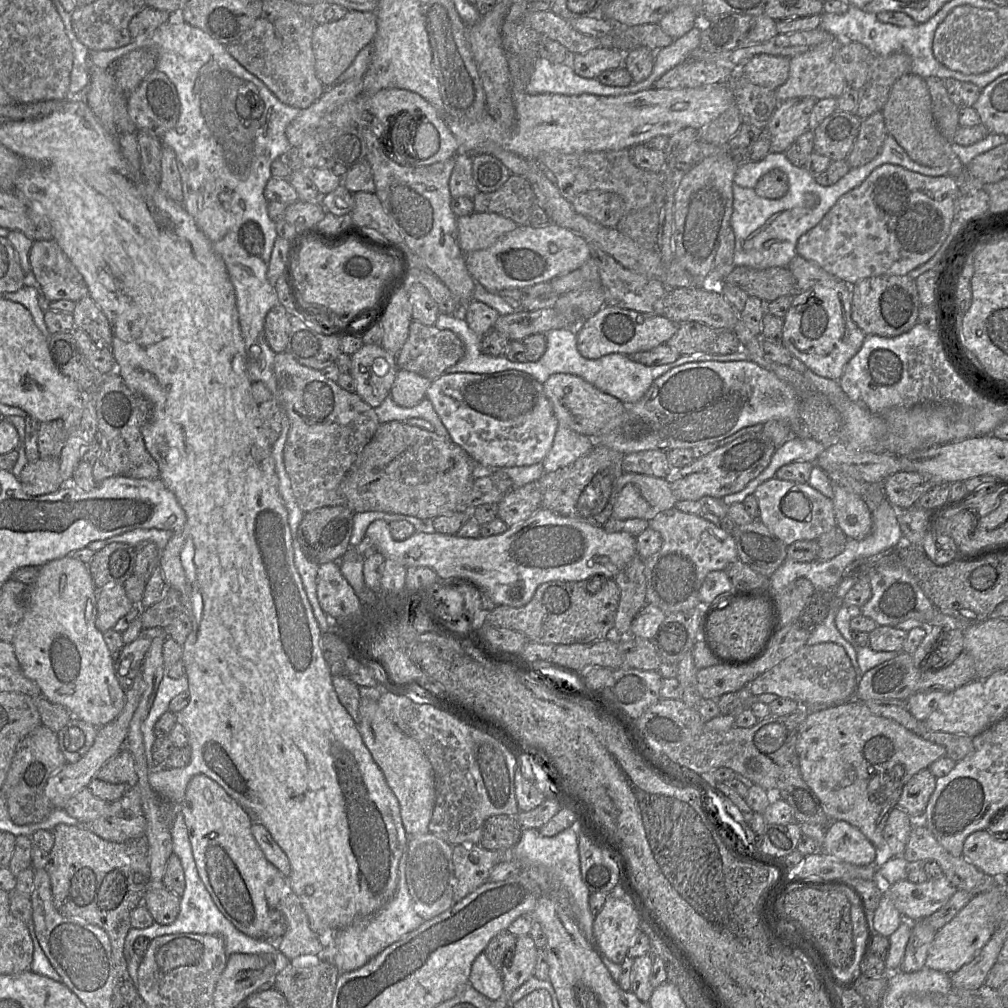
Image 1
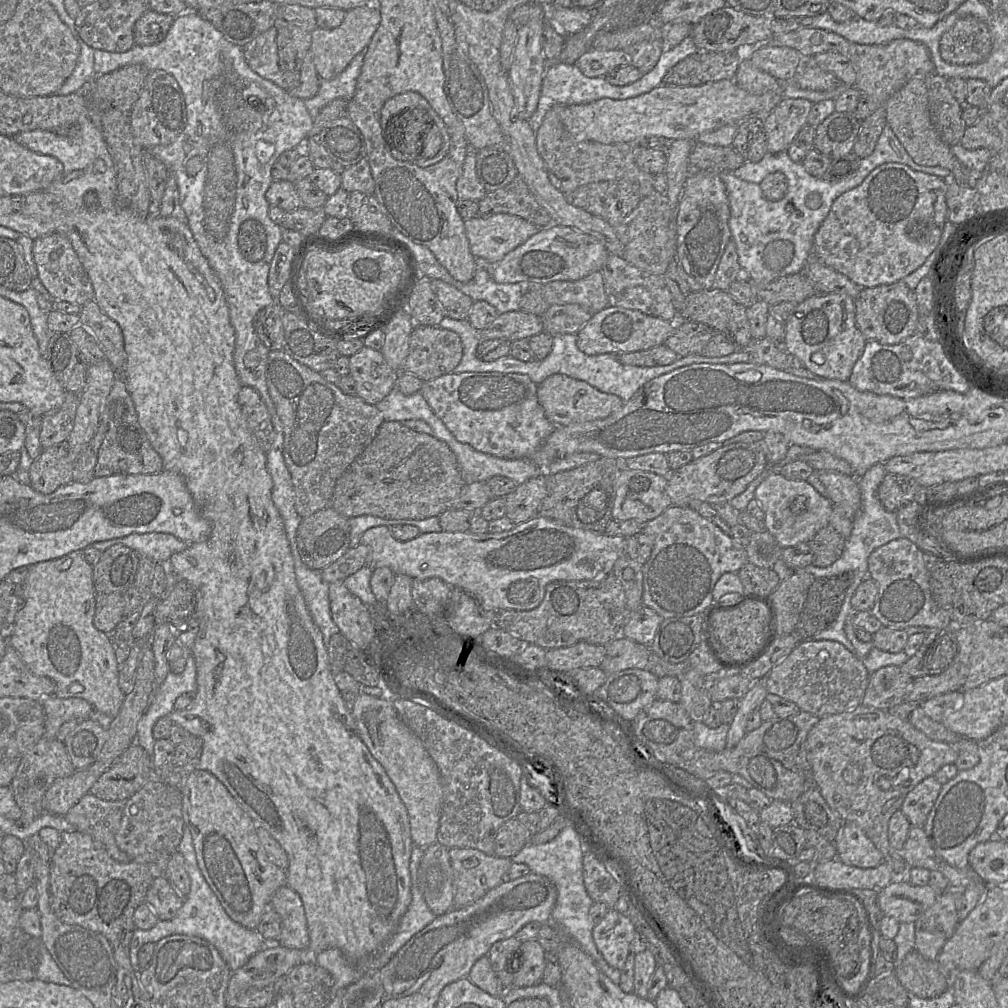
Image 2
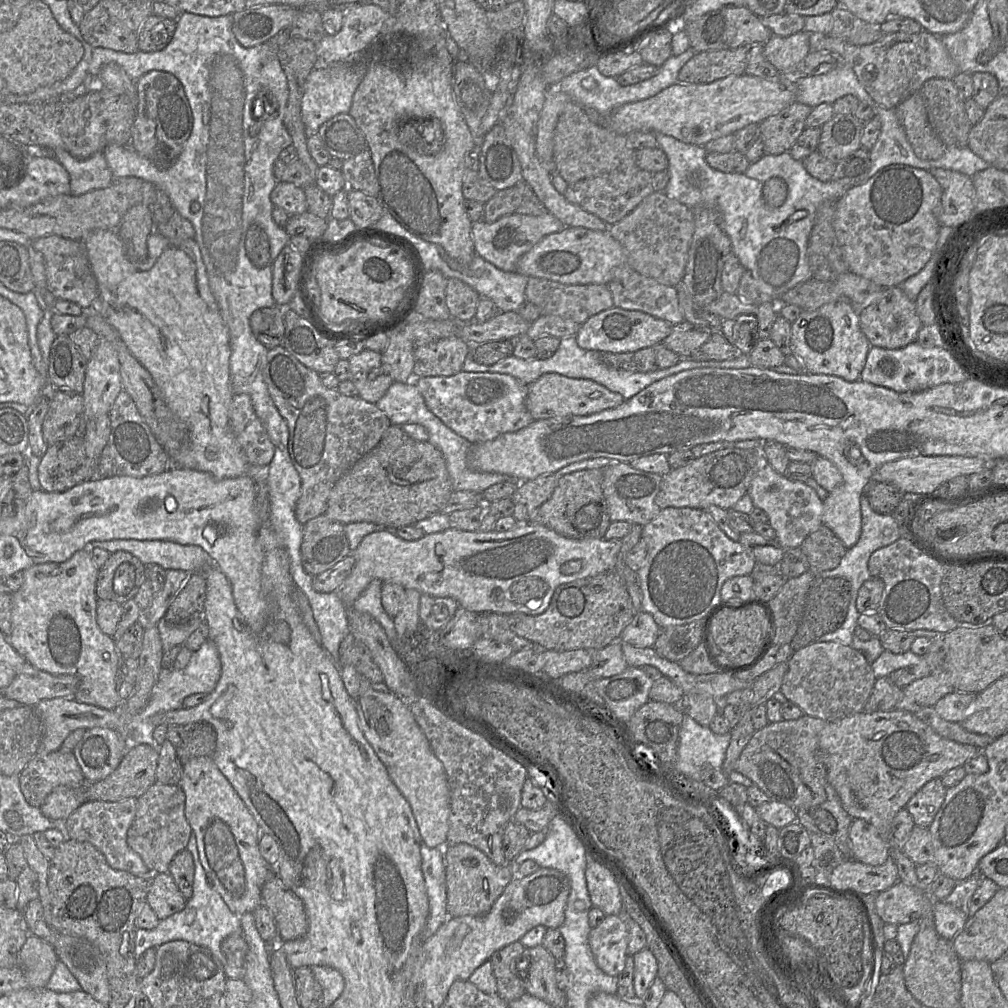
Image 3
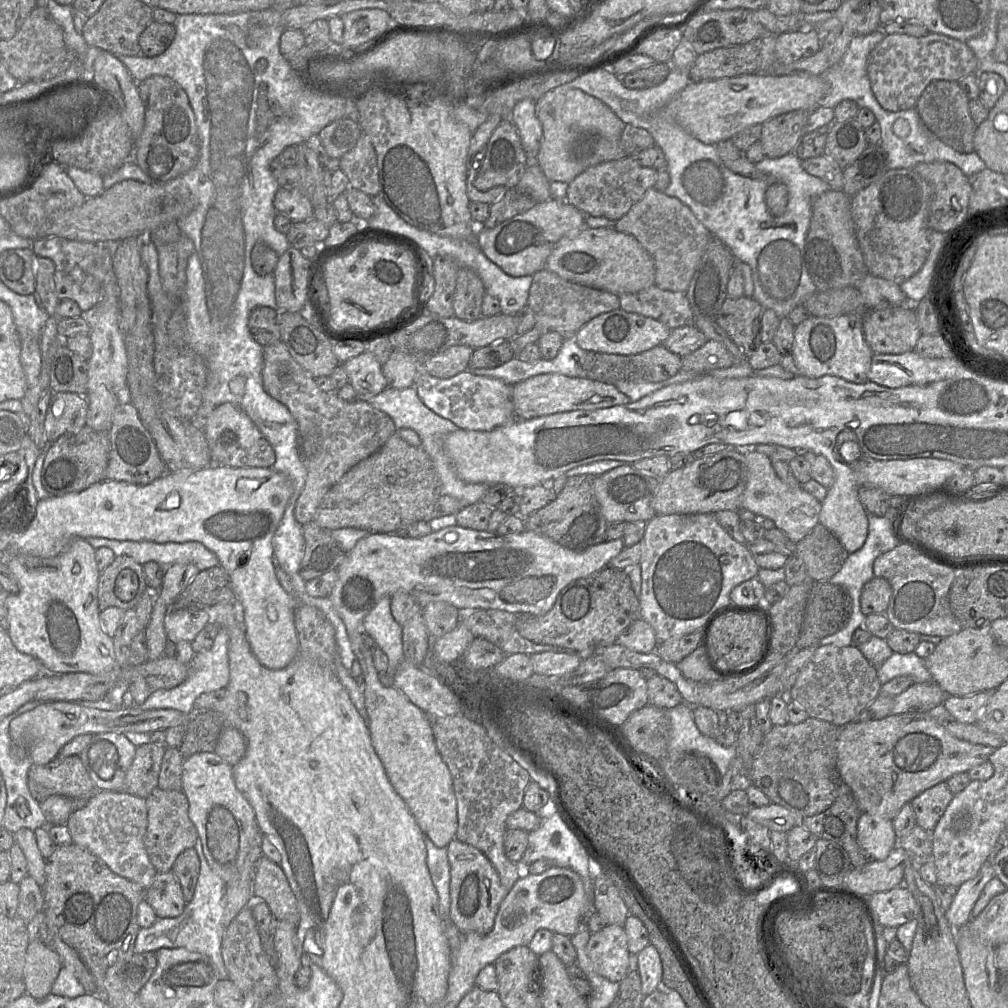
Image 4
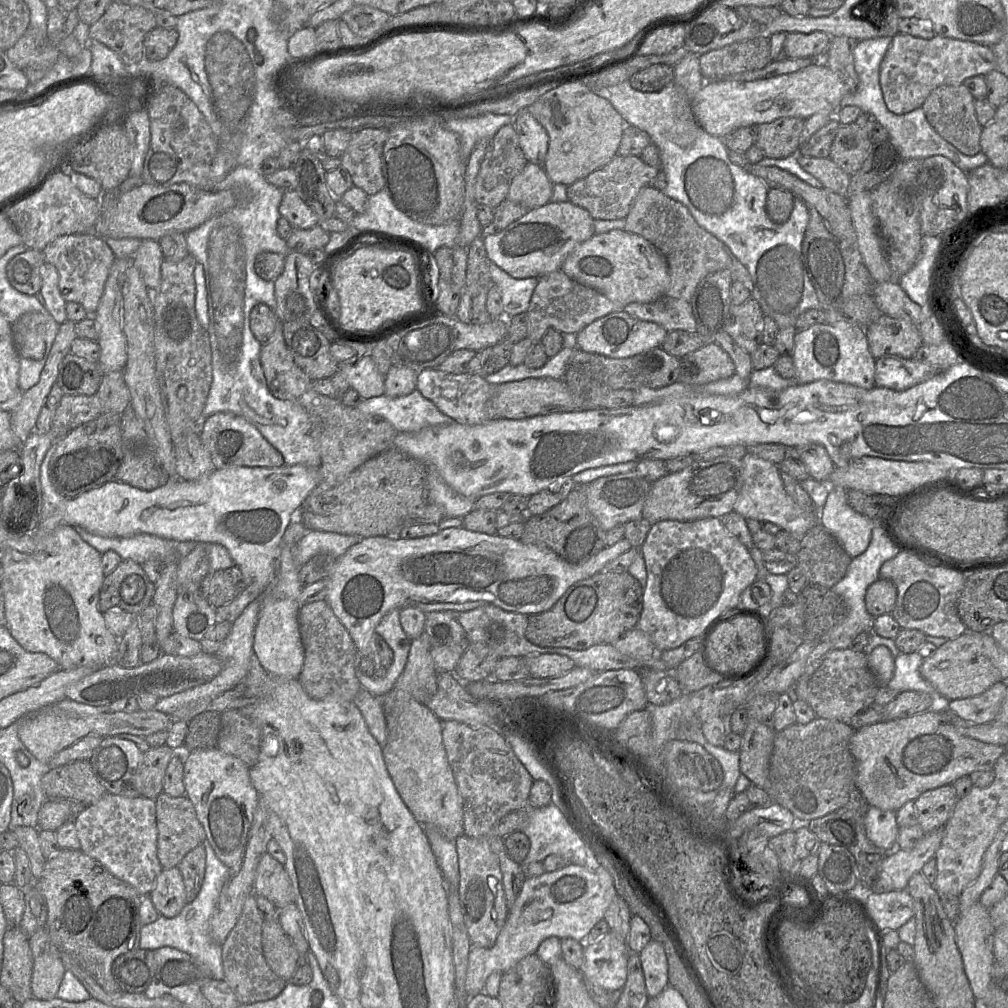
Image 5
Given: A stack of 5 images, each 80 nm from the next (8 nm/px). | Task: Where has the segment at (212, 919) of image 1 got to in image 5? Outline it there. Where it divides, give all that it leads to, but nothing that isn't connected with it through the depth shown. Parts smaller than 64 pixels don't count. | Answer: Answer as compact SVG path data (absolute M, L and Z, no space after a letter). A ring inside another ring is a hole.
M205 841L201 844L206 851L206 868L200 891L196 898L186 903L181 912L174 918L159 916L151 924L140 930L139 948L157 950L161 947L172 947L192 956L209 973L211 979L224 980L221 945L214 943L209 935L210 919L220 897L221 890L231 875L231 870L215 855L211 846Z

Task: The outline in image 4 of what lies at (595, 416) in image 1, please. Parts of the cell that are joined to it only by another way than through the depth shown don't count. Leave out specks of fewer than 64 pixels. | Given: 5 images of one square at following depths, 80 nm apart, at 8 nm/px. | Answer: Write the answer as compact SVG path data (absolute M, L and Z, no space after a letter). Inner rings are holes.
M548 373L533 376L512 386L512 402L517 420L575 410L596 410L627 404L630 399L613 384L580 377Z

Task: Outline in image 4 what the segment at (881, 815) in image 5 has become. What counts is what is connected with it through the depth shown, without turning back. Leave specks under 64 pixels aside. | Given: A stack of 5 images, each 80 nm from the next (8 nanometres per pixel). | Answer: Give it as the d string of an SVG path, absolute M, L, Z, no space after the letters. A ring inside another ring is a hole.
M862 813L857 823L857 842L871 860L885 860L897 847L893 820Z

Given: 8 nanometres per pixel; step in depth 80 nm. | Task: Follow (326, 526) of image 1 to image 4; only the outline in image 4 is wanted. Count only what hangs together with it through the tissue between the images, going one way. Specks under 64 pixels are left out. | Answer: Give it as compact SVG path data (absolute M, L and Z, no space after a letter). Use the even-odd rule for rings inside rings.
M314 521L303 525L304 555L300 563L299 574L308 582L330 570L337 569L344 559L345 553L339 543L332 537L331 530L320 527Z

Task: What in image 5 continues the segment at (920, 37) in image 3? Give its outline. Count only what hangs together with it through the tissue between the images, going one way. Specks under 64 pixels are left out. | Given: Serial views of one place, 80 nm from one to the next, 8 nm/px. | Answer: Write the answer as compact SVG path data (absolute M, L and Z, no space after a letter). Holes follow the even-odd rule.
M898 33L881 62L880 86L886 107L894 114L905 114L922 106L929 94L942 85L960 85L973 76L996 70L997 60L991 47L935 35L931 39Z

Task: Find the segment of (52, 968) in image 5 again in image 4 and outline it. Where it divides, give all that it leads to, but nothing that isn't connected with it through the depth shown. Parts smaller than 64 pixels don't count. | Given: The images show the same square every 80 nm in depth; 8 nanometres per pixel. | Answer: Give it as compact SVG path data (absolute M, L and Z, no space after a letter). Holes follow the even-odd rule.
M29 942L23 972L26 993L35 999L51 994L63 963L59 955L43 942Z

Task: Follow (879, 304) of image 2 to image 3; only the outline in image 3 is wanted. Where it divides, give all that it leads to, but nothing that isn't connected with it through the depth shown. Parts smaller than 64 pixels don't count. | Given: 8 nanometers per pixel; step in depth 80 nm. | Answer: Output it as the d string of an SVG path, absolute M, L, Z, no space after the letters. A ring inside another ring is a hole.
M900 286L881 288L859 307L859 326L871 346L899 349L916 341L922 327L916 312L915 301L911 300Z

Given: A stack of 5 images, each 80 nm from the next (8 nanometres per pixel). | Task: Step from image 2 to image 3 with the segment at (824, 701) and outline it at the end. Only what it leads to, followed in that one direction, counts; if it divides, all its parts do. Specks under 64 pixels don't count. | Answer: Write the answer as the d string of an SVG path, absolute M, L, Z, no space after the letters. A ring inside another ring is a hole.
M817 642L805 646L797 651L794 651L791 657L787 661L788 669L783 678L782 685L780 688L780 694L783 695L788 701L797 705L804 714L816 718L820 718L826 722L833 722L842 718L852 716L856 713L862 712L866 702L868 701L871 692L873 690L876 678L873 674L871 665L868 663L864 655L853 647L845 646L837 642Z

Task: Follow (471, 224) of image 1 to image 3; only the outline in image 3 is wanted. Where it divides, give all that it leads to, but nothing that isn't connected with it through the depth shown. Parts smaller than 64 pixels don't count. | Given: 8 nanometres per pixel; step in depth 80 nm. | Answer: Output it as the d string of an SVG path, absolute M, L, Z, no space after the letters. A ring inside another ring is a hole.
M549 212L540 216L510 214L493 223L486 223L484 220L472 223L471 234L476 254L502 271L515 272L517 262L522 255L547 235L565 228L566 226Z

